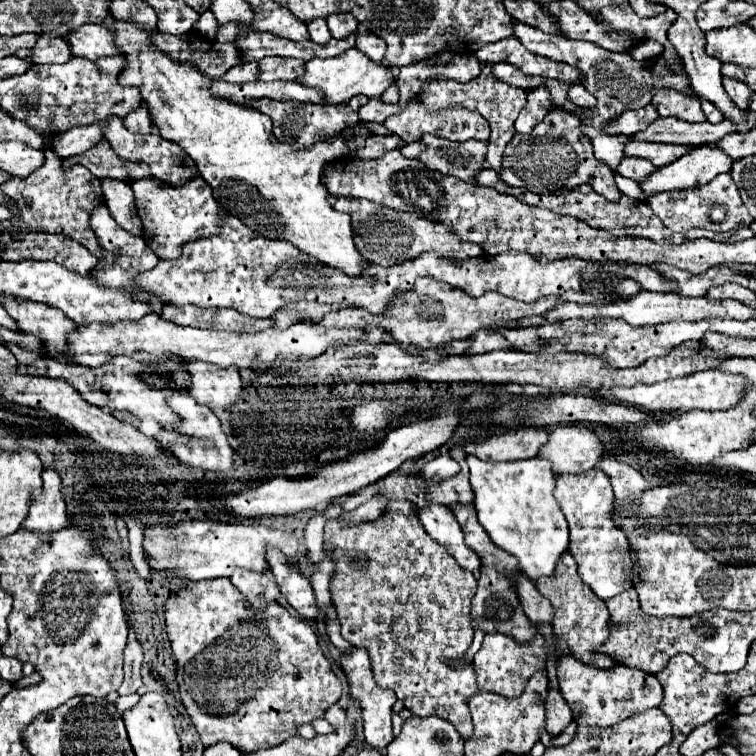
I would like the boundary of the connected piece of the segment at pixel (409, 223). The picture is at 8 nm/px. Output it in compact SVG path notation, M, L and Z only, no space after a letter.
M363 198L351 200L349 208L345 208L345 212L351 216L355 248L361 252L361 256L365 260L381 264L381 266L393 266L393 264L411 260L415 256L419 256L421 252L429 252L429 250L439 250L441 254L455 254L455 258L459 258L459 260L484 254L479 245L459 240L453 234L453 228L449 224L429 220L421 214L391 210L383 204L375 204L375 202L363 200Z

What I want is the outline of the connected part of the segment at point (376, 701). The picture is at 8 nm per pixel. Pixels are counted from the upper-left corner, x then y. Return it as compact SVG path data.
M351 648L349 652L343 652L341 658L341 668L347 674L349 680L349 692L353 696L353 700L359 702L361 706L361 716L363 716L363 726L365 726L365 740L371 748L375 750L385 750L387 744L393 740L393 732L391 732L391 706L395 704L395 692L387 692L383 688L379 688L373 680L373 670L371 670L371 658L369 652L365 648Z

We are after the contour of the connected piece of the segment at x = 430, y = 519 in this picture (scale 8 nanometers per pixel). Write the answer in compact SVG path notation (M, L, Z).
M431 506L431 508L419 508L419 520L425 526L425 532L441 544L461 568L465 570L479 570L481 560L479 556L465 546L461 526L455 522L455 516L449 512L447 506Z

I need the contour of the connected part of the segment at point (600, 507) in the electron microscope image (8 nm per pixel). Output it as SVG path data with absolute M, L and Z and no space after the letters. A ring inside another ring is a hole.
M593 468L585 474L561 474L557 476L555 500L569 522L569 552L579 564L579 576L591 590L601 598L613 598L633 586L631 570L633 562L629 556L627 536L613 524L613 490L607 474Z

